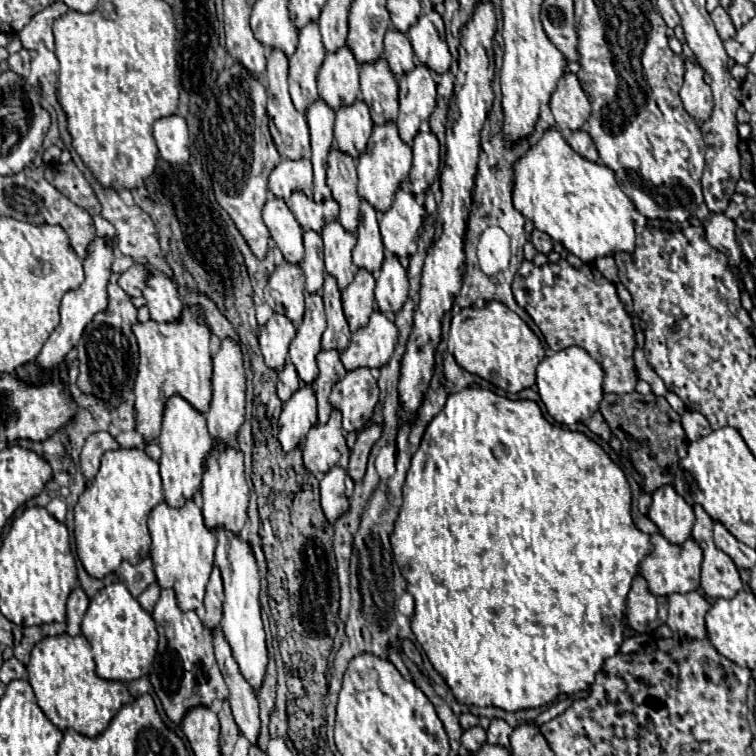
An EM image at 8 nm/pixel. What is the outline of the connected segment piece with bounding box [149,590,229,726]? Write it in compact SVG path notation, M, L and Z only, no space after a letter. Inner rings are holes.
M163 590L161 598L153 610L153 620L159 632L159 648L153 662L149 680L155 694L159 696L167 718L179 726L185 714L195 706L211 706L213 700L225 700L229 696L227 684L215 662L213 644L209 630L203 628L195 612L181 612L173 590Z

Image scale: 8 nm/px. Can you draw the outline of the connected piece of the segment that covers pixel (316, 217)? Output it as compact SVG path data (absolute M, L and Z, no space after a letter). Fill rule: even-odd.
M295 190L295 194L291 194L289 198L289 208L295 214L297 222L301 224L303 230L317 230L321 232L325 218L323 218L323 208L321 204L313 202L311 198L307 198L301 190Z

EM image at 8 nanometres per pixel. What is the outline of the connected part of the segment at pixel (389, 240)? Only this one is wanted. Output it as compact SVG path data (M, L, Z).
M403 188L397 190L391 208L379 216L385 250L395 256L415 254L423 216L425 208L415 200L415 196Z

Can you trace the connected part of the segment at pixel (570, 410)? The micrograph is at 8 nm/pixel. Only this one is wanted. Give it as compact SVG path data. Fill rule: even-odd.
M579 346L565 348L561 352L555 352L553 356L547 356L537 366L537 388L539 396L549 412L549 416L565 426L585 422L595 414L599 408L599 402L603 398L603 370L601 366Z

